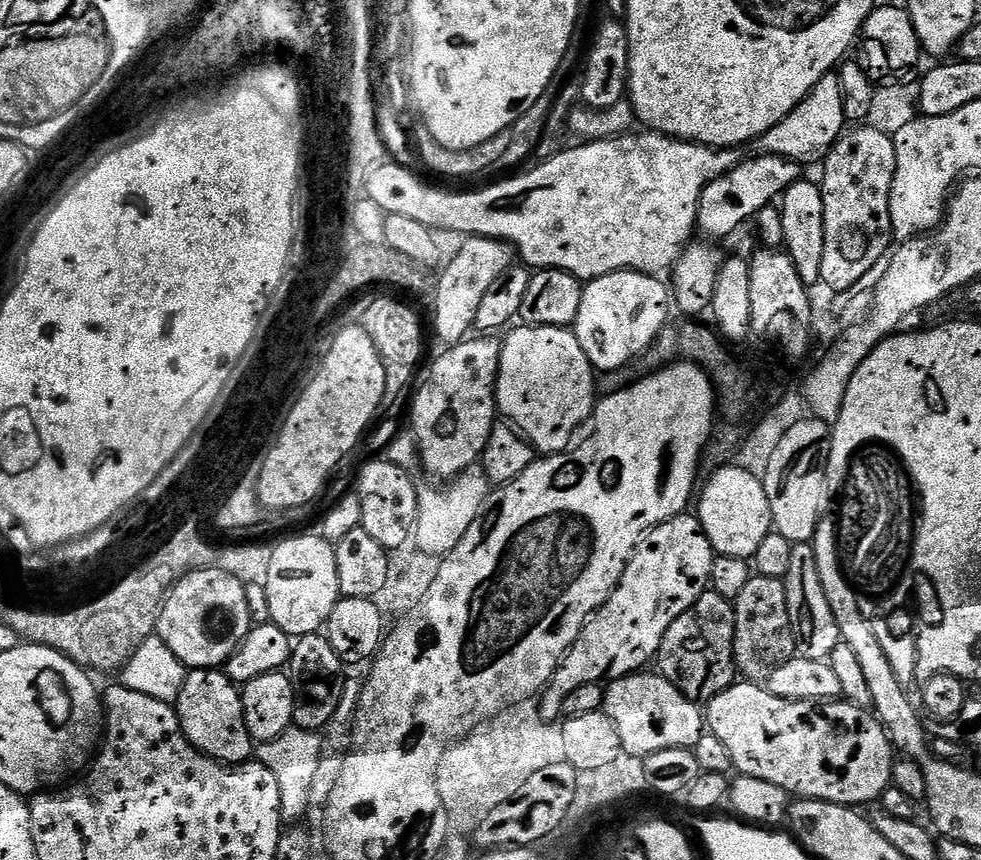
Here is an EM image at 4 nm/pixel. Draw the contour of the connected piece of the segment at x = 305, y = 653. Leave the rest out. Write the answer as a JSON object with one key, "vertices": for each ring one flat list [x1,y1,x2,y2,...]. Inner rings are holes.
{"vertices":[[312,632,299,637,292,646,290,675,296,691,296,705,292,715,293,725,307,732,324,730,339,708,340,696,344,690,346,665,330,646,327,635]]}

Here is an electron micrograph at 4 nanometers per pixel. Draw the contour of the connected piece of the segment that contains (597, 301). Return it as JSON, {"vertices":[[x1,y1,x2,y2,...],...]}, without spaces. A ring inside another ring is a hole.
{"vertices":[[625,270,584,284,574,331,597,373,613,372,629,364,635,356,641,356,669,323,670,288,660,280,663,279,646,272]]}

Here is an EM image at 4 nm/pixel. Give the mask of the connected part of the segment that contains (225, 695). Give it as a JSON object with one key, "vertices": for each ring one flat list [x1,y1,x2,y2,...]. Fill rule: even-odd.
{"vertices":[[219,667,191,669,174,707,185,738,211,760,219,760,231,766,253,759,254,741,246,730,244,698,241,689,229,678,227,671]]}

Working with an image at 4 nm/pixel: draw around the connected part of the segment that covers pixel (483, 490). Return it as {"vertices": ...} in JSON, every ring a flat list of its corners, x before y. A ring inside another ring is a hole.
{"vertices":[[473,466,467,472,460,473,451,482,445,483,444,488,419,489,418,514,416,515,416,530,414,533,415,547,437,558,454,550,458,542,462,542,462,534,474,522,474,518,484,507,488,499,490,485,483,467]]}

